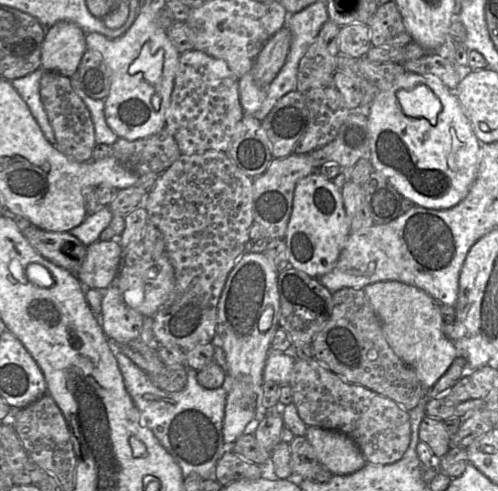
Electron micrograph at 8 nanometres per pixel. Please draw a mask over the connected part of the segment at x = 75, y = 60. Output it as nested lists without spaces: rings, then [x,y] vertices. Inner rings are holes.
[[[59,21],[46,29],[41,67],[71,77],[87,49],[85,32],[71,21]]]

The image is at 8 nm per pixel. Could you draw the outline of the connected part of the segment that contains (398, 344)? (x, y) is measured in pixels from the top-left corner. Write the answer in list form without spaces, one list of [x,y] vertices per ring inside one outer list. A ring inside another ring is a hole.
[[[399,281],[376,282],[363,290],[382,324],[390,347],[430,390],[458,357],[455,343],[443,332],[440,303],[425,291]]]

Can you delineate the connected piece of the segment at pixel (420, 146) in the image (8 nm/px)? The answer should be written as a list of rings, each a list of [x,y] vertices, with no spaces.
[[[405,72],[397,79],[391,88],[385,91],[378,91],[370,107],[368,124],[370,134],[370,151],[367,158],[369,158],[373,169],[385,176],[404,198],[410,199],[419,207],[434,210],[445,210],[456,206],[467,196],[478,174],[481,143],[475,135],[472,125],[465,114],[457,95],[438,79]]]

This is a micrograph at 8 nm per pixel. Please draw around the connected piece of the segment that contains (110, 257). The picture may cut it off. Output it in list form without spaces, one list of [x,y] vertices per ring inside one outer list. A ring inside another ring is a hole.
[[[97,240],[87,246],[86,257],[76,273],[84,287],[107,289],[117,277],[123,247],[109,240]]]

